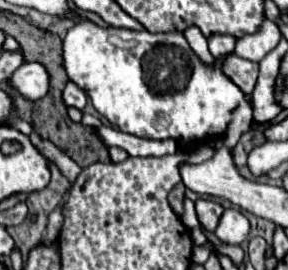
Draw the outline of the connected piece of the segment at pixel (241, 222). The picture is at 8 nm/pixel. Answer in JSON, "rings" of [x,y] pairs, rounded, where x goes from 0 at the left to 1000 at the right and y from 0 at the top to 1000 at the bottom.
{"rings":[[[781,774],[747,848],[747,870],[788,907],[837,907],[865,878],[865,819],[837,781]]]}

